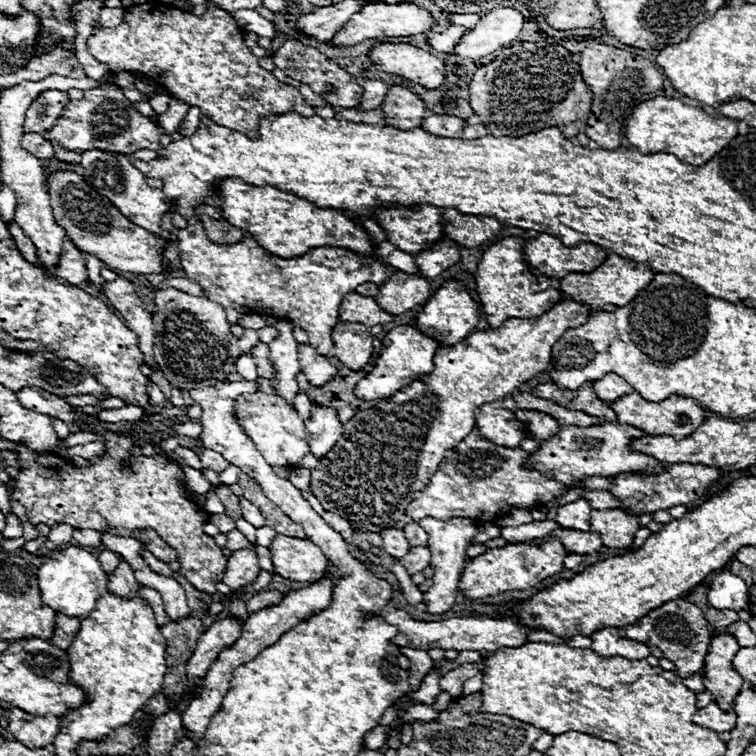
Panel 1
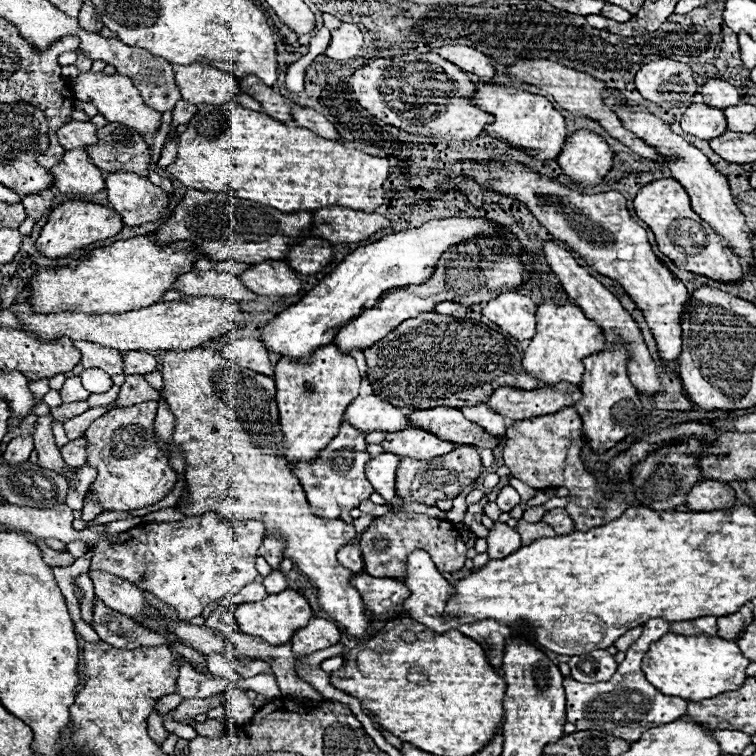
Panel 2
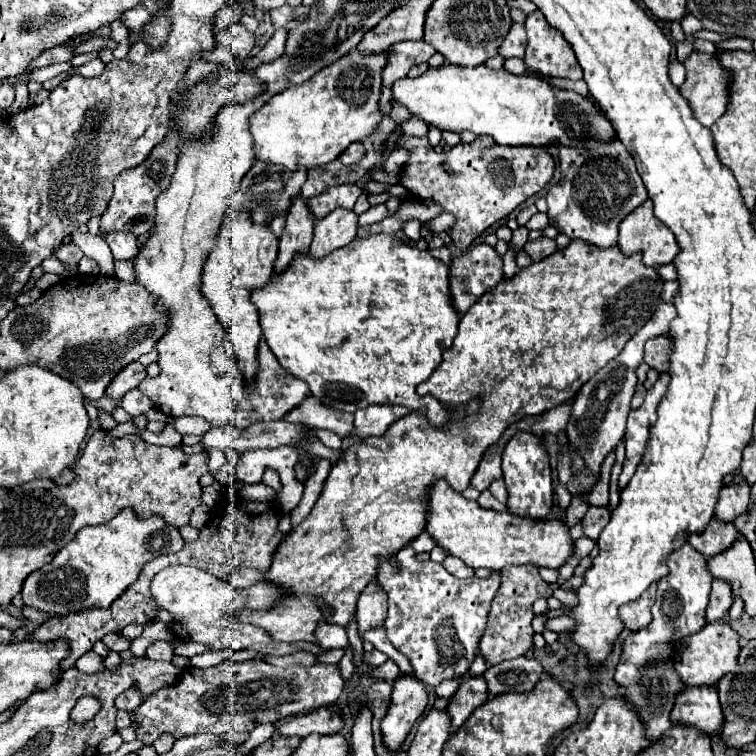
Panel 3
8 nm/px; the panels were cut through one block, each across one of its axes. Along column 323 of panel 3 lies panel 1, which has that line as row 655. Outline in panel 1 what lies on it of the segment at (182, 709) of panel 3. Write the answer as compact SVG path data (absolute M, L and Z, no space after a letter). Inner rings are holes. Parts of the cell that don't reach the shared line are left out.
M682 598L670 600L670 602L662 604L660 608L650 610L646 616L642 616L638 620L638 624L626 626L624 636L628 640L636 640L636 642L644 642L648 646L660 648L664 658L674 662L674 666L676 666L674 672L680 678L690 678L690 676L702 672L704 658L708 654L708 646L710 646L710 638L712 638L704 612L698 606L694 606Z

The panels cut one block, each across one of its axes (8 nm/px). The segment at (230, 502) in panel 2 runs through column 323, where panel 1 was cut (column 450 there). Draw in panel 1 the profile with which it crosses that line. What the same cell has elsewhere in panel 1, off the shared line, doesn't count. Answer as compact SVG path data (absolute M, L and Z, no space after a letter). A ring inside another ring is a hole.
M422 518L418 524L428 532L428 544L434 568L434 584L424 592L424 604L428 606L430 614L442 614L452 608L456 598L456 588L460 582L460 574L466 566L466 548L472 544L474 536L478 534L478 526L474 518L450 518L450 520L436 520L436 518Z

